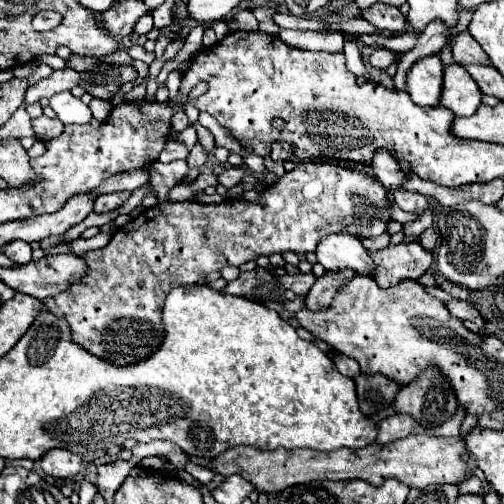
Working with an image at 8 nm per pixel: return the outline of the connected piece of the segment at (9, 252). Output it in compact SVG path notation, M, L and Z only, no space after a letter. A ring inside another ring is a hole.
M19 239L9 241L9 243L3 247L3 253L5 253L11 261L21 263L21 265L25 265L25 263L31 261L31 247L29 247L27 241L19 241Z

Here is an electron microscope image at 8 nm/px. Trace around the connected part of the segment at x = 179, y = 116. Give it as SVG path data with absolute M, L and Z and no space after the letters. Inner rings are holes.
M179 109L172 117L171 128L175 132L182 131L189 126L188 117L184 109Z

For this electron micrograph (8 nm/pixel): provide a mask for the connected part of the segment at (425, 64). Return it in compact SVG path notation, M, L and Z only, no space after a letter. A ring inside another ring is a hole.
M439 57L419 59L407 75L407 85L413 103L421 107L439 107L443 87L443 65Z

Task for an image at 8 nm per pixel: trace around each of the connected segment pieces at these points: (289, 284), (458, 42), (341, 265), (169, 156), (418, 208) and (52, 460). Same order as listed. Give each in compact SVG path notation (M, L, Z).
M303 273L301 275L283 275L283 277L277 277L277 279L283 283L285 289L291 289L299 297L305 297L311 291L313 283L317 281L317 277L313 273L311 275L303 275Z
M465 31L465 33L457 33L457 37L453 39L453 59L455 63L461 65L473 65L473 63L489 63L489 57L485 57L485 51L481 51L481 47L477 45L477 41Z
M327 235L317 245L315 255L327 271L353 269L359 275L373 277L377 269L363 243L353 235Z
M169 139L169 141L165 143L163 151L161 151L159 161L171 163L171 161L175 161L175 159L187 159L187 147L185 147L183 143L179 143L179 141Z
M399 187L397 191L393 191L393 201L403 211L411 211L411 213L423 213L425 207L427 207L425 195L417 195L417 191L405 191L403 187Z
M53 449L53 451L47 451L39 463L47 475L71 479L81 471L83 459L77 453L69 453L65 449Z

